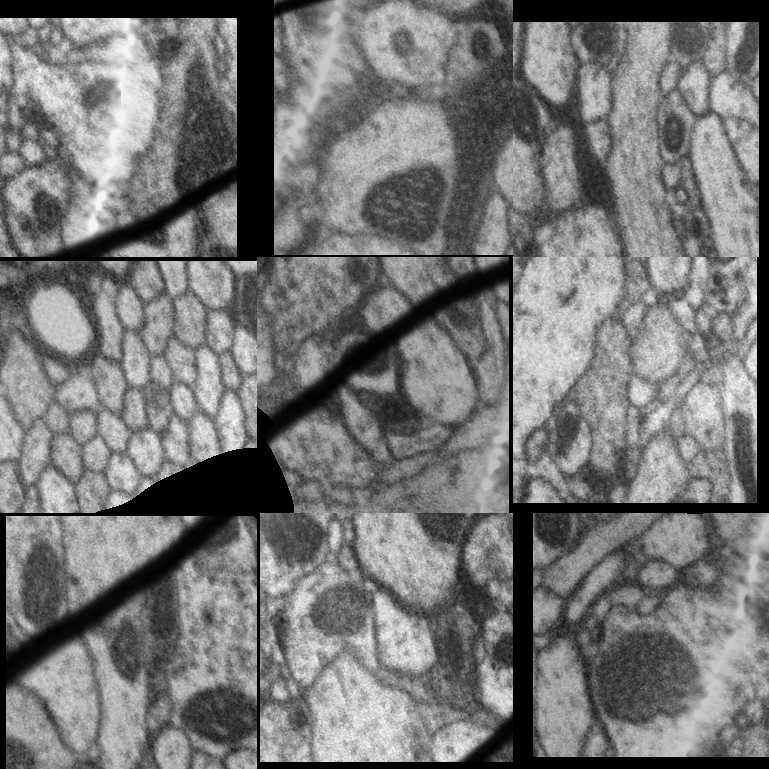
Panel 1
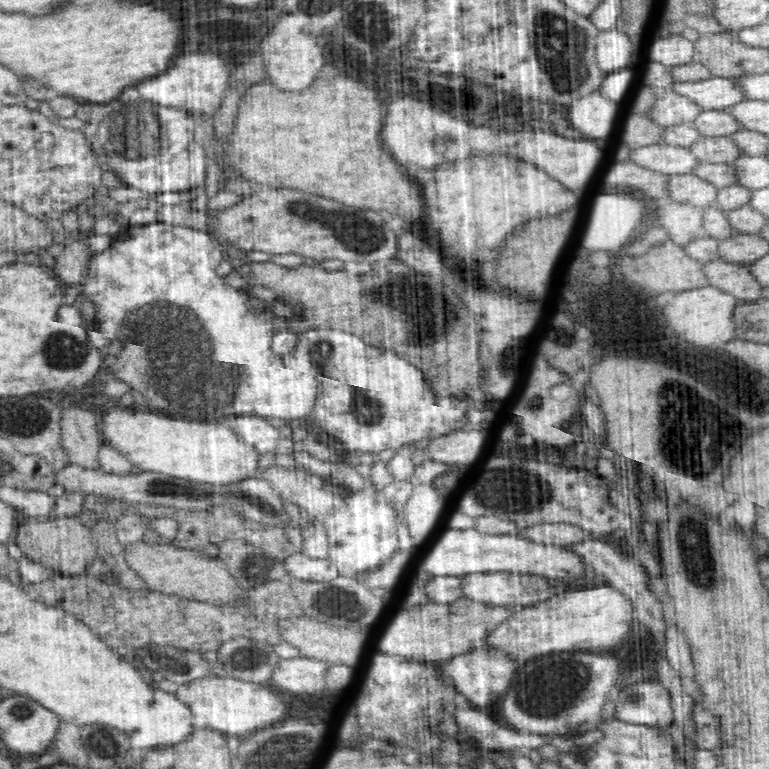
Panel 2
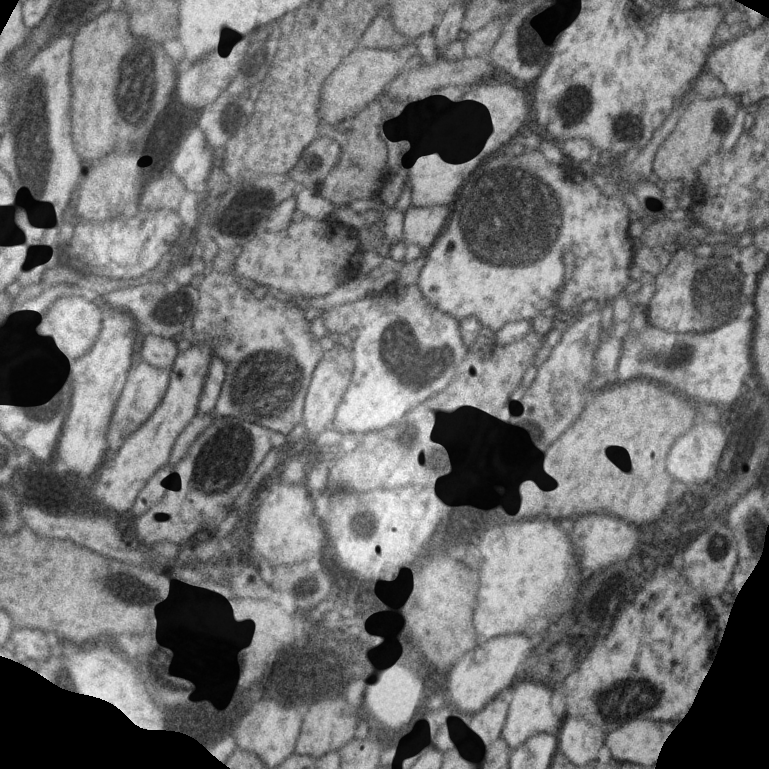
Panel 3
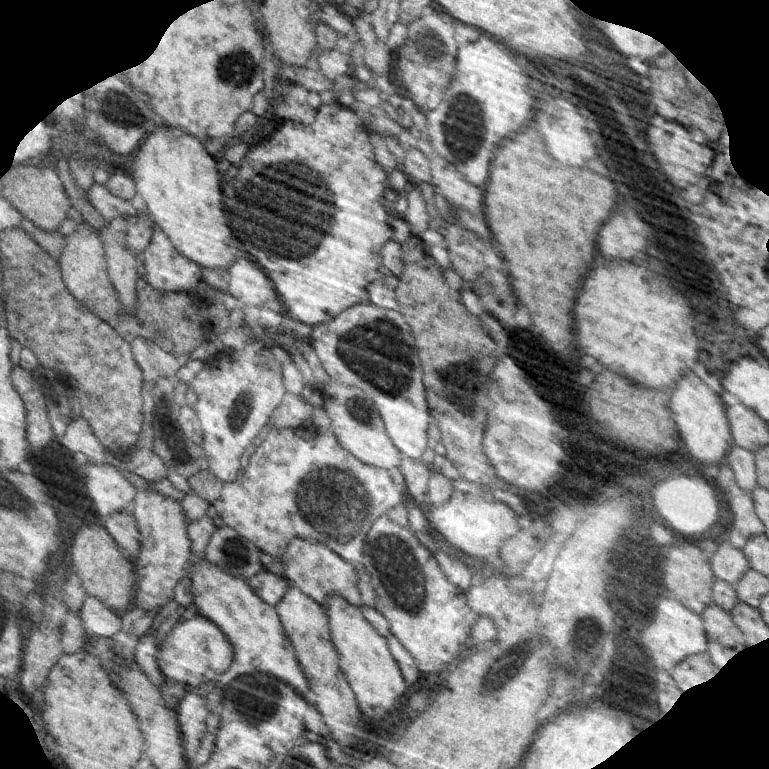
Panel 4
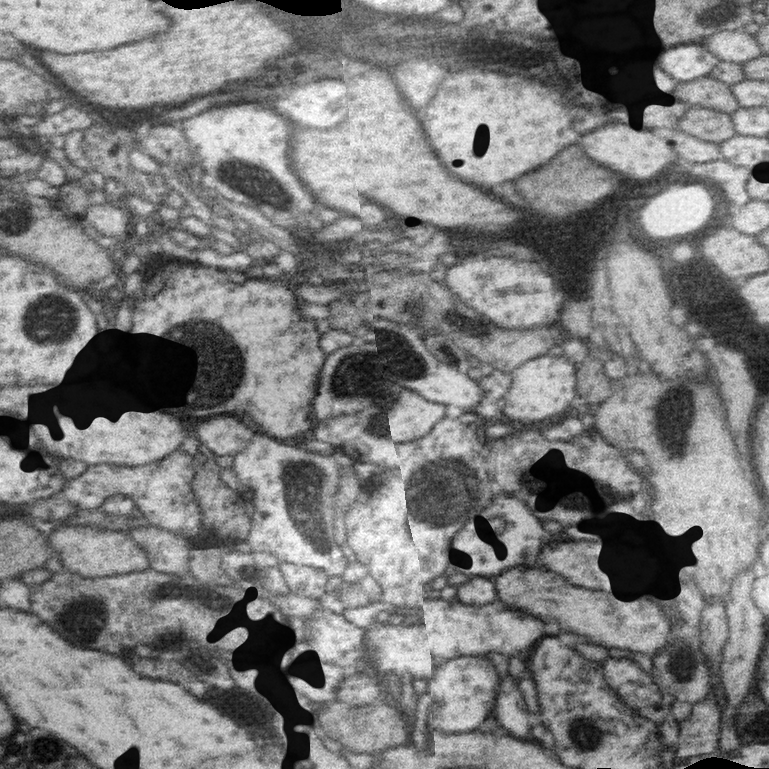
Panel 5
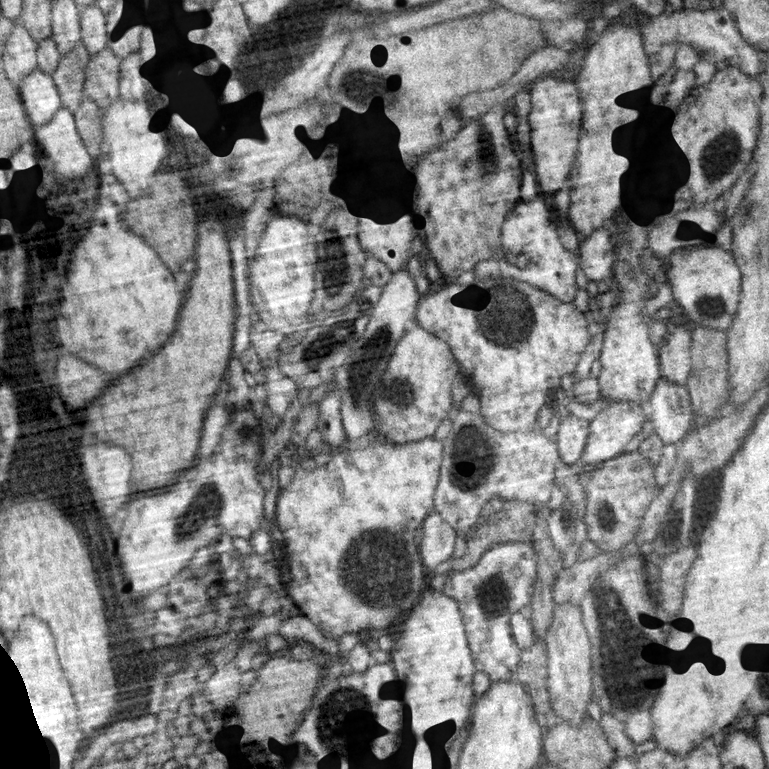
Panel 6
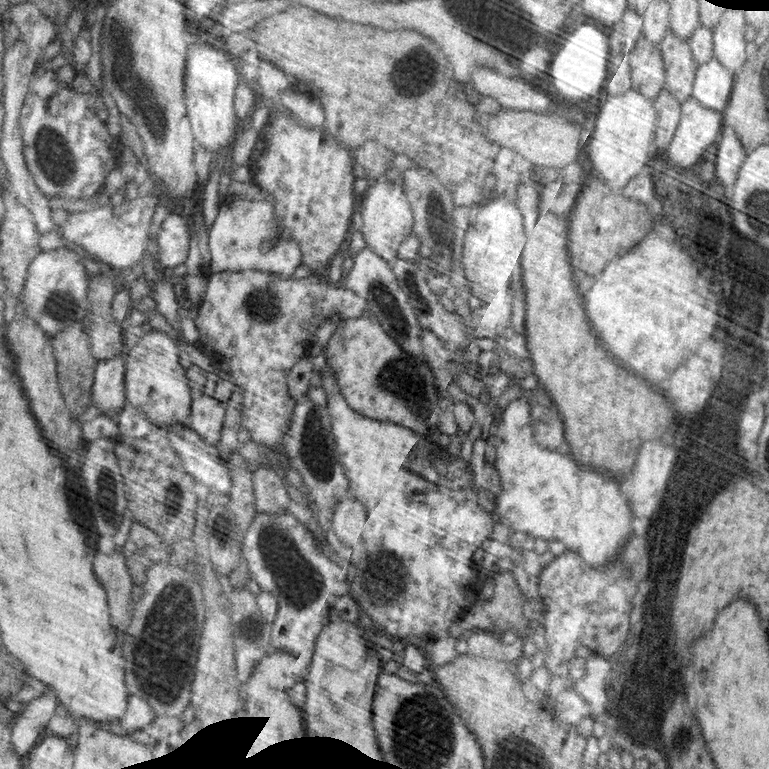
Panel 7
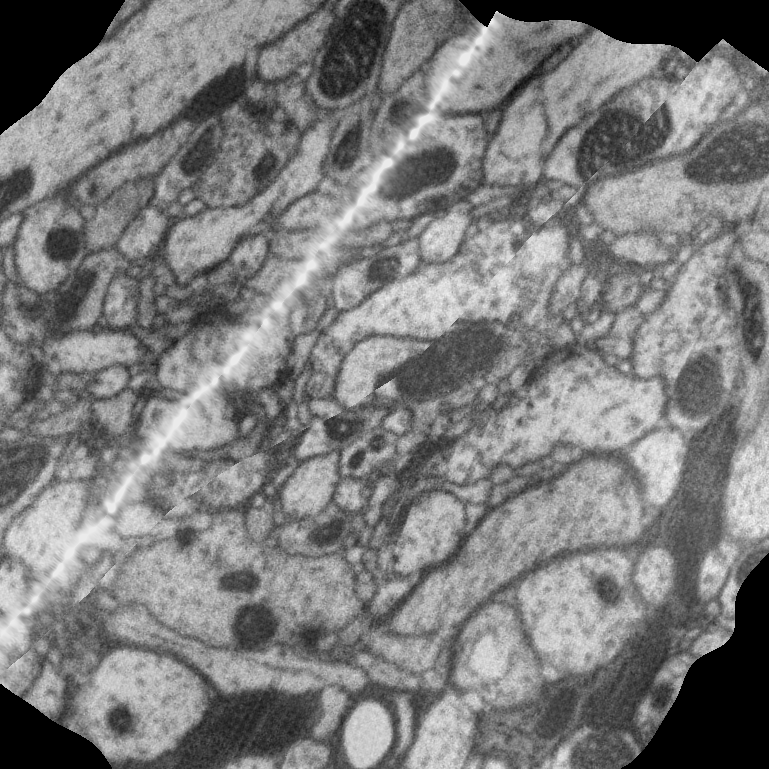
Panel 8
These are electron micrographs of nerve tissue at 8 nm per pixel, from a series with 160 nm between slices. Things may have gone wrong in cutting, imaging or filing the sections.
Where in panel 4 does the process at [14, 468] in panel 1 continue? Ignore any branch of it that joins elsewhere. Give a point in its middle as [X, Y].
[697, 677]

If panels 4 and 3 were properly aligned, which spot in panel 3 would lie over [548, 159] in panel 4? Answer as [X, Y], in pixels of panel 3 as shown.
[656, 447]

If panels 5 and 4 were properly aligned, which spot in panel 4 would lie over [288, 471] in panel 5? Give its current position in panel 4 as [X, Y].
[265, 355]

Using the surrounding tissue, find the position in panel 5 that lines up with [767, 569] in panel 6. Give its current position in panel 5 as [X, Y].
[163, 758]

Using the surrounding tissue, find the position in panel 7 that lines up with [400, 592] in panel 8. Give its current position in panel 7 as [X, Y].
[525, 187]

